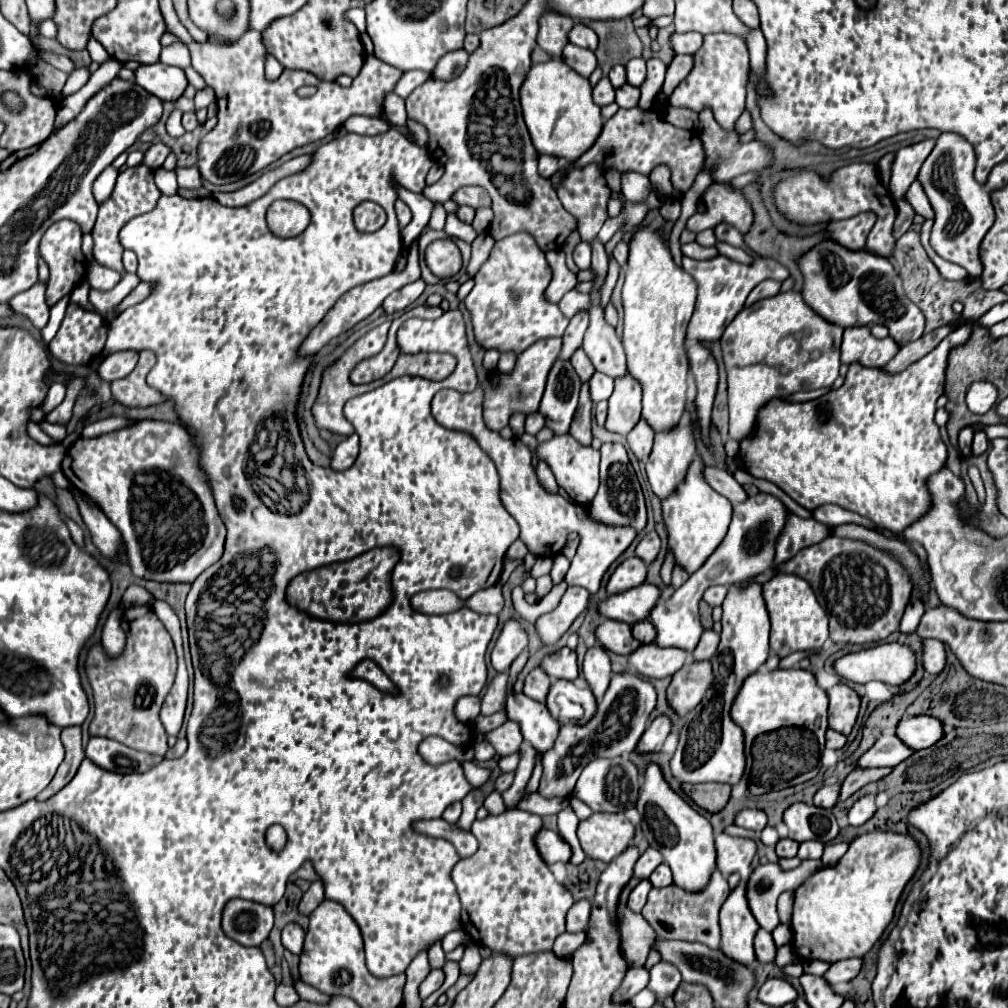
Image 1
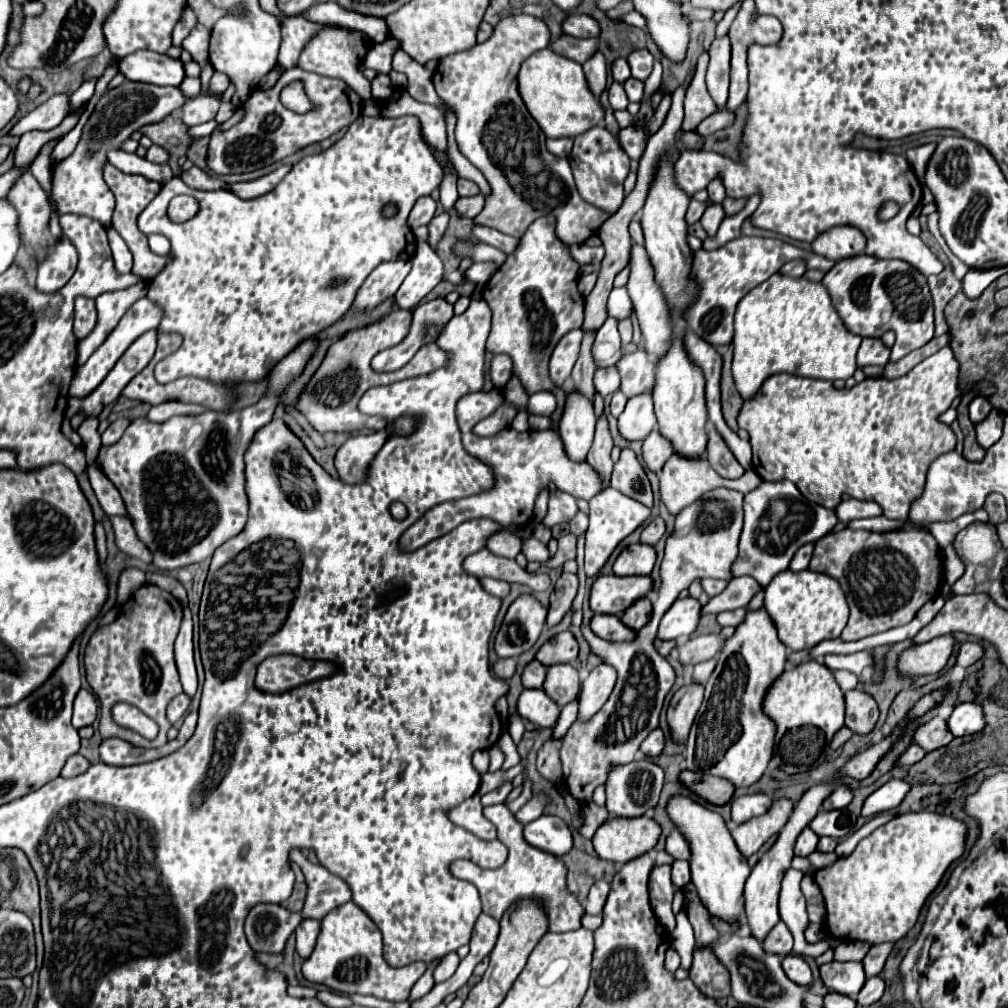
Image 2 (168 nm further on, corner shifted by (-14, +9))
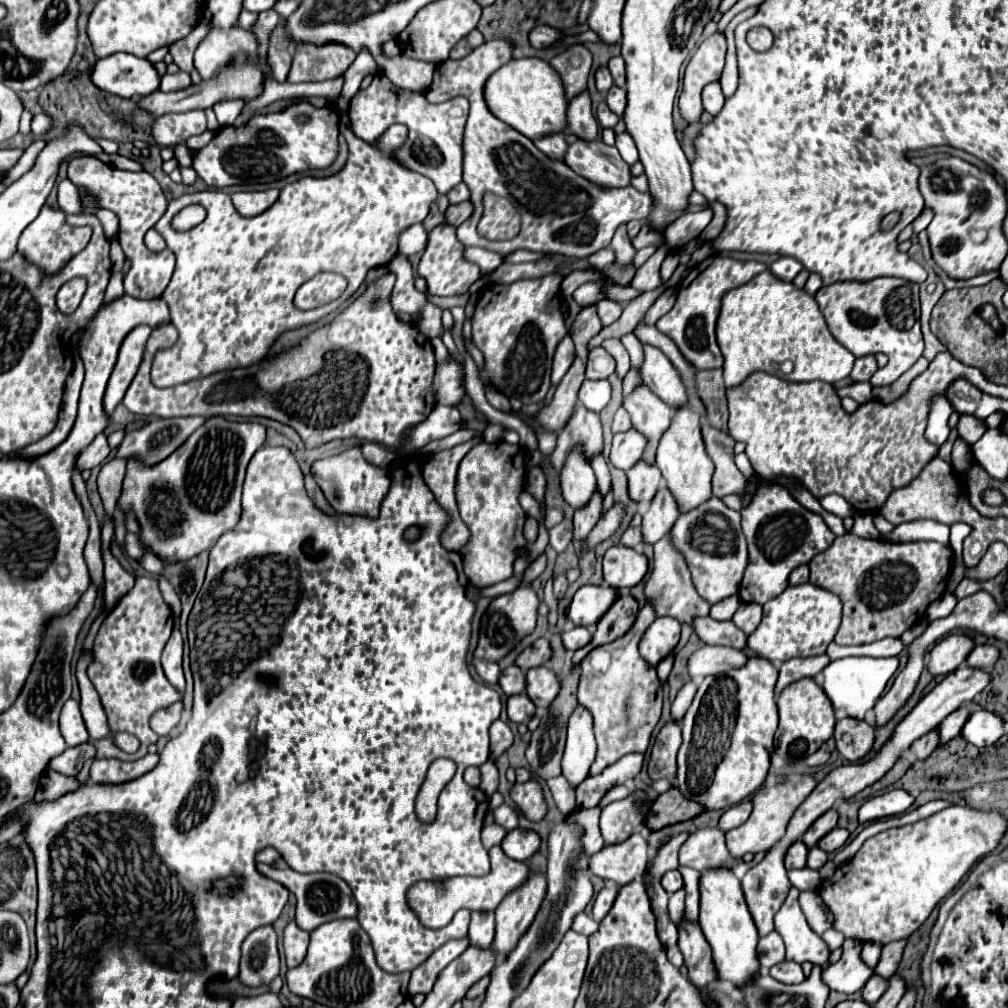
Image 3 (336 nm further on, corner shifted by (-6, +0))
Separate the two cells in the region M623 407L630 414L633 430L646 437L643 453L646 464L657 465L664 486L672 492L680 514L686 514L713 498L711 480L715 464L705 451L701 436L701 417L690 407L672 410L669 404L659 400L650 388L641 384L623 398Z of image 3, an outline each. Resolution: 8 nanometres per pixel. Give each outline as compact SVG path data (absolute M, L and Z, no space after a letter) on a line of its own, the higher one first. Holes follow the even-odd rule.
M641 384L632 393L623 398L623 407L630 414L633 430L646 437L647 444L643 453L646 464L655 466L655 456L662 439L674 418L675 410L659 400L650 388Z
M690 407L680 408L674 413L670 427L659 440L655 465L661 472L664 486L672 492L680 514L686 514L713 498L711 480L715 464L705 451L701 436L701 417Z

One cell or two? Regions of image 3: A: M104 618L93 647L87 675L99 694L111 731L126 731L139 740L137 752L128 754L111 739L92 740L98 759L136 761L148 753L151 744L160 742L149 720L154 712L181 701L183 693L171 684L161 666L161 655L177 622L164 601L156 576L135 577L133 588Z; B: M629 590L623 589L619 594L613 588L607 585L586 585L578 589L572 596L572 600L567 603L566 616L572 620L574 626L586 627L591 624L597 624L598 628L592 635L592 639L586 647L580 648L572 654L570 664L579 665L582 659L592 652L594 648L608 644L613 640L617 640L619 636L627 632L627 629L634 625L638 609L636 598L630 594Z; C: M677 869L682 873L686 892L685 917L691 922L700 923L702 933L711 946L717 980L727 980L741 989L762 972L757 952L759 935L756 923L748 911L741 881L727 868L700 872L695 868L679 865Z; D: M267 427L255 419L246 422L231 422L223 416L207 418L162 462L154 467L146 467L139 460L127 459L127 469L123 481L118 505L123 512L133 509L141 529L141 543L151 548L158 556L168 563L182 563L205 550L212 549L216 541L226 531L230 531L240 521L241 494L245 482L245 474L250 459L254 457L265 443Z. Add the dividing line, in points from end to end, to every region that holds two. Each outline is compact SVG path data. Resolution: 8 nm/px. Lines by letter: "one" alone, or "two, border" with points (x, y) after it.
A: one
B: two, border (617, 593), (614, 601), (597, 623)
C: two, border (701, 872), (698, 885), (697, 921)
D: one

